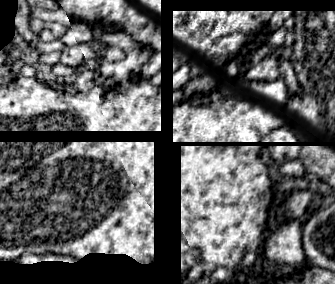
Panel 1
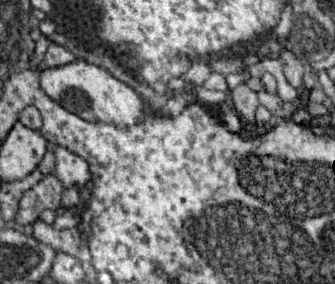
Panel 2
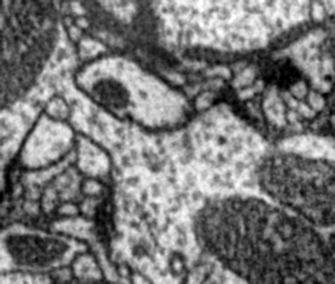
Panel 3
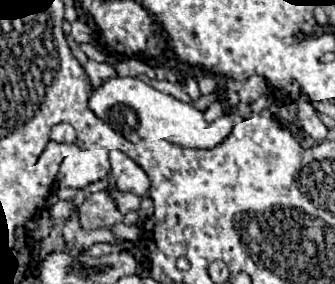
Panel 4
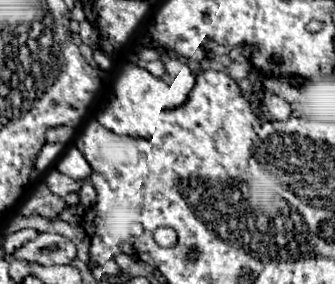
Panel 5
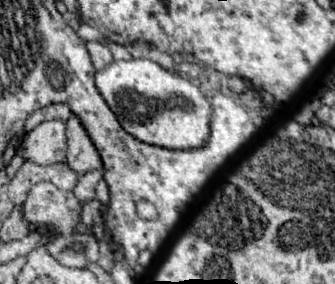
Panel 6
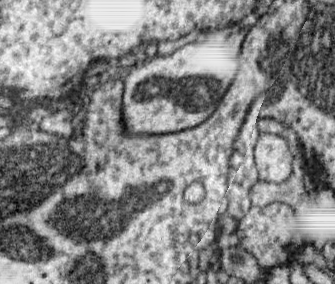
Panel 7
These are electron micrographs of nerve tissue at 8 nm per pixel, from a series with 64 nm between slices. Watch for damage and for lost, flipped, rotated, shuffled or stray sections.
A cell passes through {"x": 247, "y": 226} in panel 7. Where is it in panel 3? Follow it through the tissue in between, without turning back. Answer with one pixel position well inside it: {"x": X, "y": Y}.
{"x": 65, "y": 189}

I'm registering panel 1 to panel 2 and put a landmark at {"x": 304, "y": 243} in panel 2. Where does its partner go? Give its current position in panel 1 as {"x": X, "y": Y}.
{"x": 9, "y": 201}

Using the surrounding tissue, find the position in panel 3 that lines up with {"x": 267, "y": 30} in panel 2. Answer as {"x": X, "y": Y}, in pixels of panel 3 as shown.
{"x": 298, "y": 32}

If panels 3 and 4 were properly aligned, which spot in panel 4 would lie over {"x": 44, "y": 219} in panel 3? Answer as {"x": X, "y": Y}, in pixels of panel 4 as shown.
{"x": 85, "y": 238}

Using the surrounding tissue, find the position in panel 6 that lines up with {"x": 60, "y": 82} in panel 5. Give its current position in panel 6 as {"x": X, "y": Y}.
{"x": 47, "y": 56}

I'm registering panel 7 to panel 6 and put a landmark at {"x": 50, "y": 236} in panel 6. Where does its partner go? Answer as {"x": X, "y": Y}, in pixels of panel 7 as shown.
{"x": 270, "y": 253}

